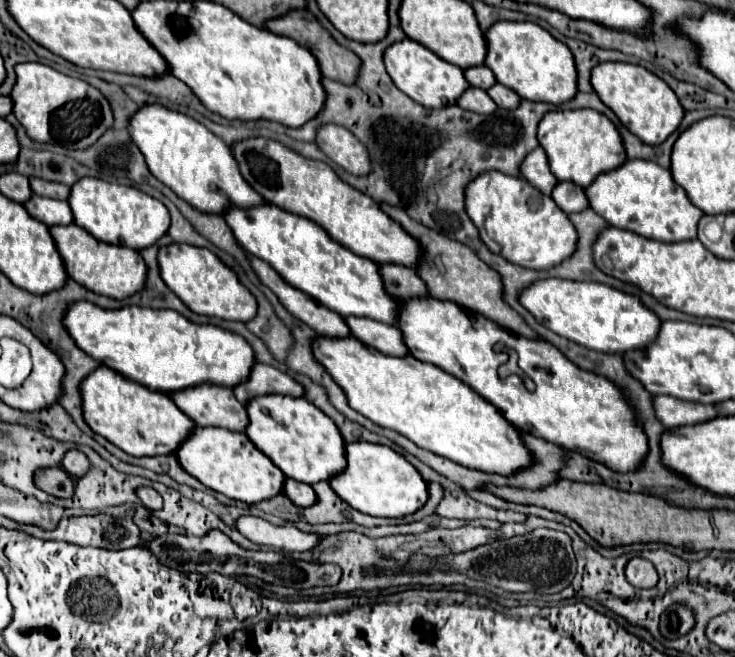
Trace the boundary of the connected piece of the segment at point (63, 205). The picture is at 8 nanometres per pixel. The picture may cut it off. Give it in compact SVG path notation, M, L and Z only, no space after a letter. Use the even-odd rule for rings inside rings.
M31 196L23 206L33 218L41 220L47 226L73 222L73 216L71 216L71 210L67 208L67 202L61 202L61 200L55 200L55 198Z

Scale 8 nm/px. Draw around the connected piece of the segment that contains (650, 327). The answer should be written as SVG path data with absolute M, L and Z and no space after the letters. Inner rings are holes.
M561 278L537 280L521 290L519 302L535 316L537 322L555 334L575 340L575 344L585 348L609 354L623 354L631 348L643 348L643 344L655 336L655 328L661 324L661 320L635 296L597 282L573 282Z

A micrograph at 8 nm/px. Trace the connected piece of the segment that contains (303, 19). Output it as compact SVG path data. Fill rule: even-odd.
M289 10L285 16L267 20L265 28L271 30L273 34L287 36L287 38L295 40L299 46L305 46L305 42L307 42L307 50L317 58L317 64L319 64L323 76L327 76L327 78L331 78L331 80L337 80L337 82L343 82L343 84L353 84L353 82L355 82L357 68L359 68L359 58L357 58L351 50L339 46L339 44L329 36L329 32L317 22L317 18L315 18L311 12L307 12L307 10Z

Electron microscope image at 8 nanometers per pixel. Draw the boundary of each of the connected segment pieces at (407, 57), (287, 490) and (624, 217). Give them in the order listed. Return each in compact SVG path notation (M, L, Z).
M409 38L391 44L383 54L383 64L385 64L385 70L391 76L393 84L401 92L405 92L411 100L419 102L425 108L451 106L457 102L457 98L463 94L463 90L469 88L469 84L463 76L463 70L441 60L431 50L427 50L425 46L409 40Z
M287 478L285 484L283 484L283 494L297 506L305 508L305 506L311 506L315 502L315 492L311 486L303 484L303 482L297 482L293 478Z
M627 160L625 164L603 172L587 188L589 206L607 220L609 226L663 242L683 242L697 236L697 222L703 216L683 190L671 178L671 172L649 160Z

